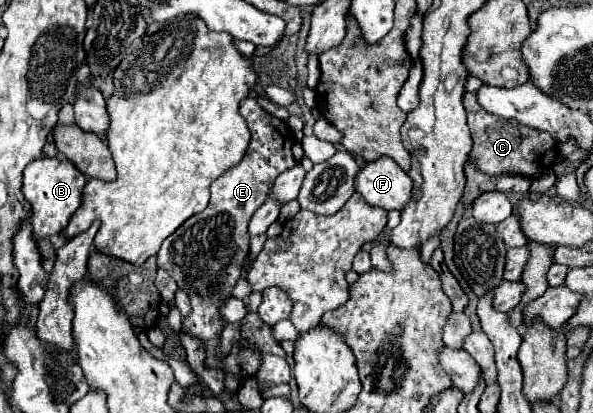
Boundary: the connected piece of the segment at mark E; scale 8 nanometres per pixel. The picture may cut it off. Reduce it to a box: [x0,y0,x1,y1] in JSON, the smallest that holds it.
[156,98,296,378]

